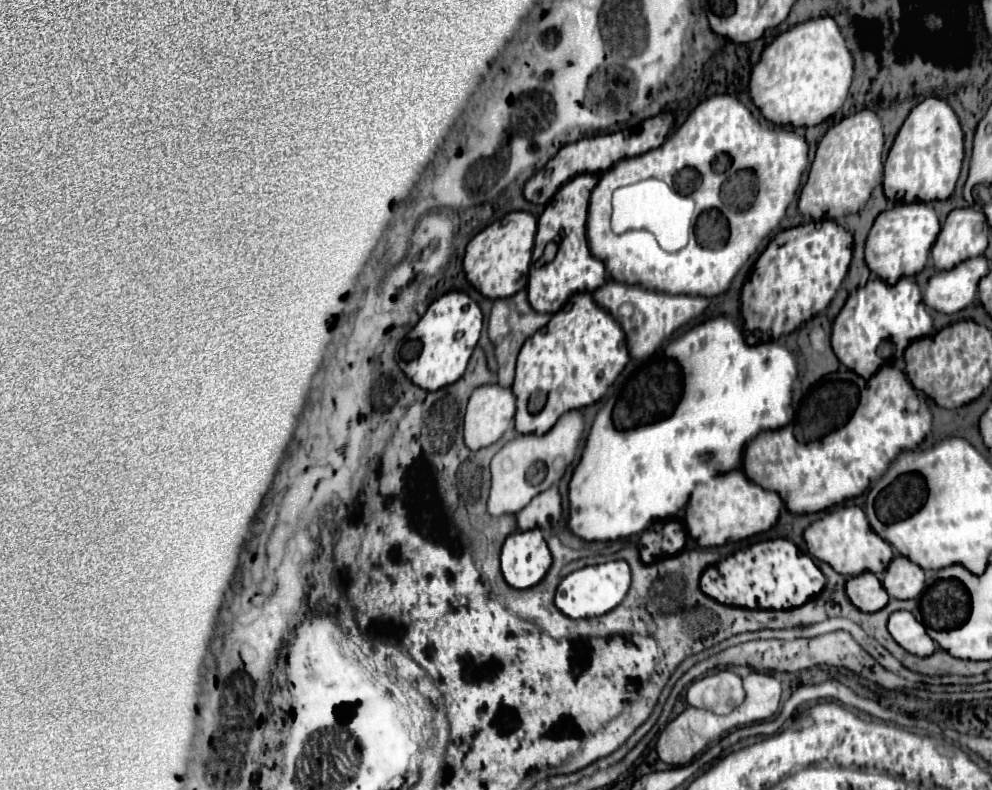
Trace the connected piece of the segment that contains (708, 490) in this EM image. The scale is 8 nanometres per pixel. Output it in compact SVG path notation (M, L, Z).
M732 470L716 476L706 484L698 484L692 490L690 502L686 506L686 526L690 536L700 546L722 546L726 542L738 542L752 534L766 532L782 510L782 500L776 492L764 490L752 484L742 470Z

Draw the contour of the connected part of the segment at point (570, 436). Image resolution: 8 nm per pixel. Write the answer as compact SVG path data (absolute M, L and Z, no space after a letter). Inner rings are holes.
M580 410L566 412L560 420L544 434L544 436L516 436L514 440L506 442L500 452L490 462L492 472L492 486L488 496L488 514L502 516L502 514L516 514L520 512L536 494L548 490L550 486L558 484L564 476L566 468L572 464L578 442L582 438L584 418Z

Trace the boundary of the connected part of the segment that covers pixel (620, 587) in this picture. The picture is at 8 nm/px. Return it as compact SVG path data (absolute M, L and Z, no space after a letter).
M624 560L606 562L600 566L586 566L568 574L556 590L556 606L570 618L594 618L616 608L630 588L630 566Z

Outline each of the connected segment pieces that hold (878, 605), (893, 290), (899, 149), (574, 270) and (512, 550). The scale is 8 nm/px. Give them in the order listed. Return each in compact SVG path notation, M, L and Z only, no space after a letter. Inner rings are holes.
M862 572L860 576L852 576L846 580L846 594L850 602L862 612L878 612L882 610L890 596L878 576L872 572Z
M872 278L864 288L858 288L848 296L844 308L836 316L832 326L832 348L846 368L868 380L878 368L902 360L906 346L930 332L932 318L914 278L900 278L894 286L880 278Z
M926 98L918 106L912 108L906 122L902 124L892 150L888 152L886 164L884 164L884 194L888 200L896 200L898 192L904 192L904 202L932 202L932 200L946 200L952 196L956 180L960 176L964 158L964 134L958 122L958 116L954 110L946 104L946 100L940 98Z
M580 174L572 178L568 184L564 184L556 196L546 204L546 210L538 218L538 232L536 242L556 242L558 254L552 262L544 264L542 268L532 268L528 278L528 300L536 312L548 312L554 314L560 310L560 306L578 292L594 292L600 288L600 284L606 282L606 270L600 260L596 260L586 242L586 210L588 210L588 198L592 188L598 184L596 174Z
M538 528L510 534L502 548L502 574L512 588L530 588L538 584L550 564L552 554Z

